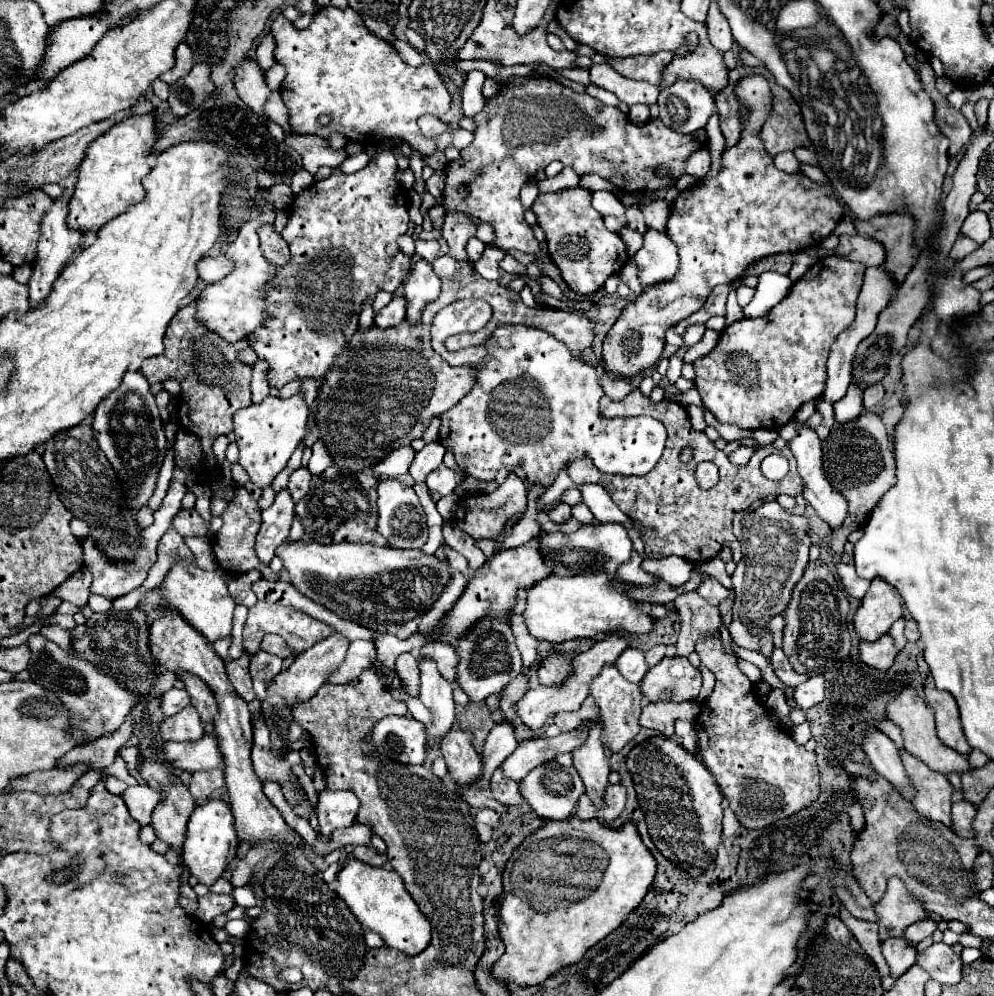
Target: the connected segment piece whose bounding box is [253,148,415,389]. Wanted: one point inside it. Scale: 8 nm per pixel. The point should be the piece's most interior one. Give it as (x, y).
(342, 232)

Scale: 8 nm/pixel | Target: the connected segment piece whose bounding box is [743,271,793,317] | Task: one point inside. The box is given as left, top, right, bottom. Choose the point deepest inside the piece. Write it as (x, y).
(772, 287)

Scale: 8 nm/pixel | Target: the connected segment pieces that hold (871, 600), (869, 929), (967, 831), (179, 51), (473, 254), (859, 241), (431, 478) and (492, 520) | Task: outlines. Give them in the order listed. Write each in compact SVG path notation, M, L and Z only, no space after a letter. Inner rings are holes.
M875 577L871 581L871 589L867 591L867 597L863 597L853 623L857 629L857 635L865 641L875 641L879 635L887 633L903 615L903 597L901 593L889 585L885 579Z
M841 909L841 921L855 935L855 939L865 949L865 953L875 961L881 977L889 977L889 965L887 965L887 961L883 959L883 953L881 953L881 939L879 939L877 923L855 919L847 909Z
M957 801L953 803L953 817L955 817L955 833L959 837L975 837L973 831L973 817L977 813L977 805L971 805L969 801Z
M181 43L177 49L175 49L175 65L169 73L163 73L159 79L173 85L177 79L185 77L193 67L193 53L191 49L187 47L187 43Z
M471 237L469 243L467 243L467 255L469 255L469 261L471 261L471 263L479 261L481 255L483 255L483 251L485 251L485 243L479 241L477 237Z
M841 235L839 247L835 253L839 257L845 257L849 261L857 261L863 265L883 265L887 253L883 249L883 243L871 239L871 237L859 237L859 235Z
M441 465L427 475L427 487L429 487L429 491L439 493L443 497L443 495L453 493L457 483L463 481L463 479L465 479L463 471L451 471L445 465Z
M509 473L505 483L499 485L497 491L489 495L471 495L467 499L461 499L455 511L455 525L461 531L469 533L473 539L491 539L503 531L503 525L507 523L509 517L513 517L515 513L523 513L525 507L527 507L525 483L515 473Z

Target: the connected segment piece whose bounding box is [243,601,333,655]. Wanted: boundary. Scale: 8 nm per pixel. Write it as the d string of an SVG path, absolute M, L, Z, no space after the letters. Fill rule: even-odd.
M257 601L251 609L249 609L249 617L245 621L245 629L243 629L243 645L247 653L257 653L259 651L259 643L265 637L265 633L277 633L281 635L287 645L291 645L291 649L295 649L295 653L301 653L303 649L309 649L315 641L321 641L323 637L327 637L327 633L333 633L333 629L323 623L317 621L313 617L309 617L303 611L297 611L293 607L283 607L283 605L269 605L265 601Z

